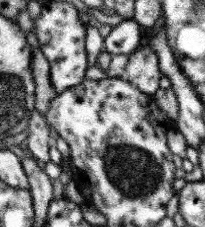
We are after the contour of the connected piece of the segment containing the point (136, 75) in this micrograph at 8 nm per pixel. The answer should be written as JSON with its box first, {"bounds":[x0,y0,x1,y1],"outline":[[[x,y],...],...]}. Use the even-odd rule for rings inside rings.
{"bounds":[124,47,160,95],"outline":[[[142,47],[128,56],[124,78],[139,91],[154,95],[160,88],[160,76],[159,58],[151,47]]]}

